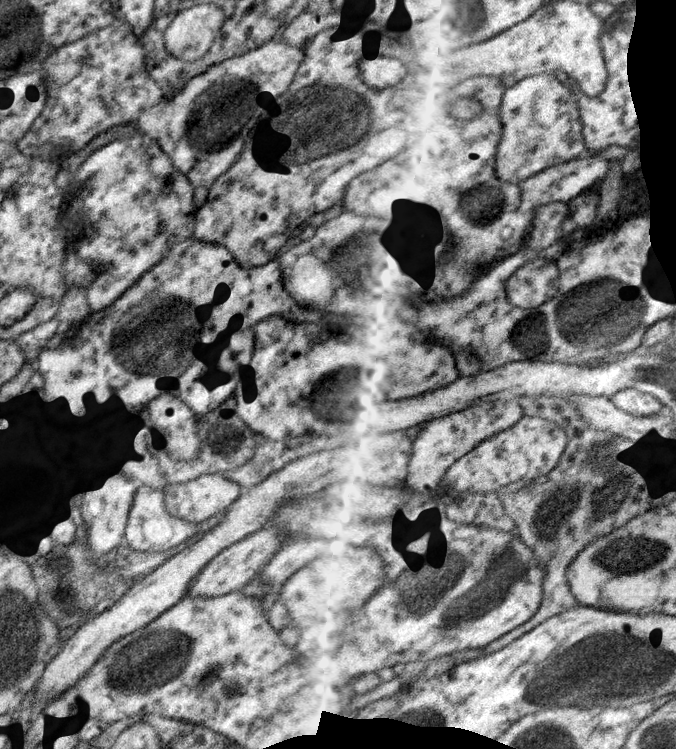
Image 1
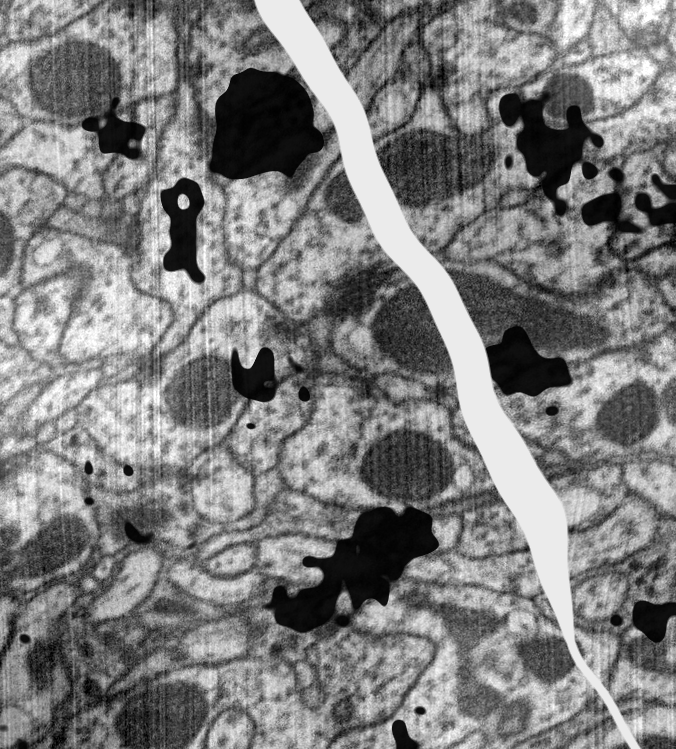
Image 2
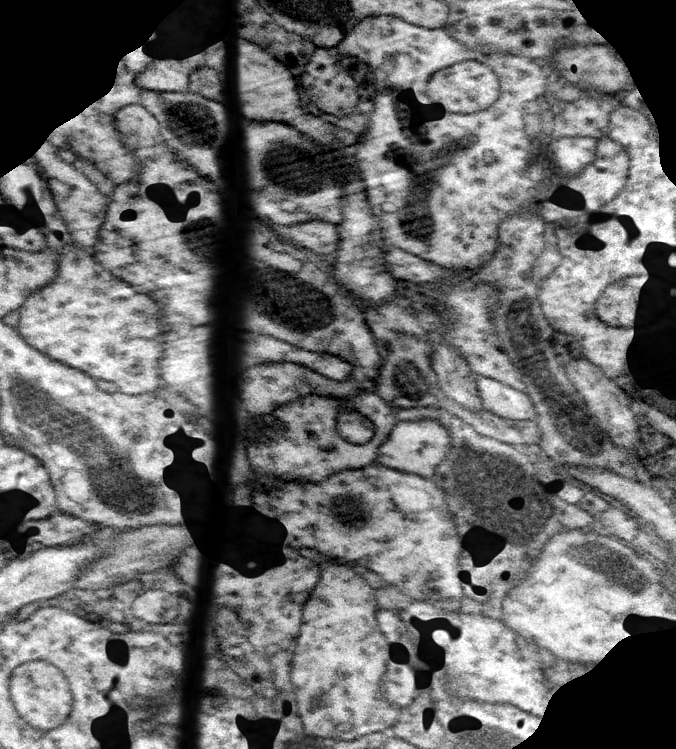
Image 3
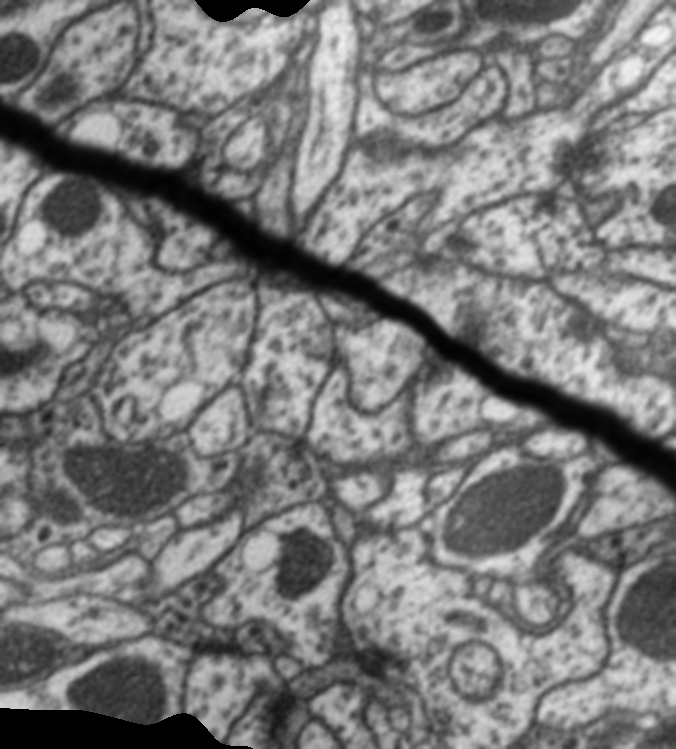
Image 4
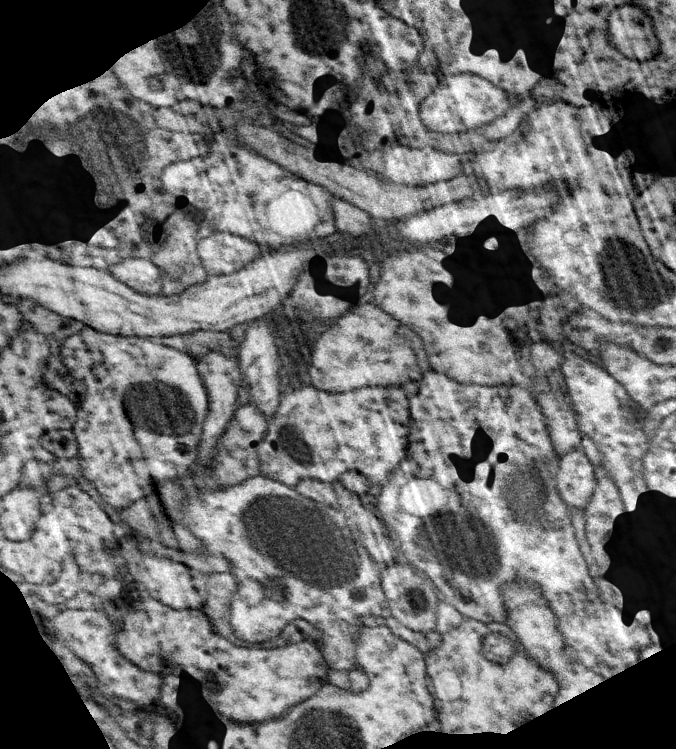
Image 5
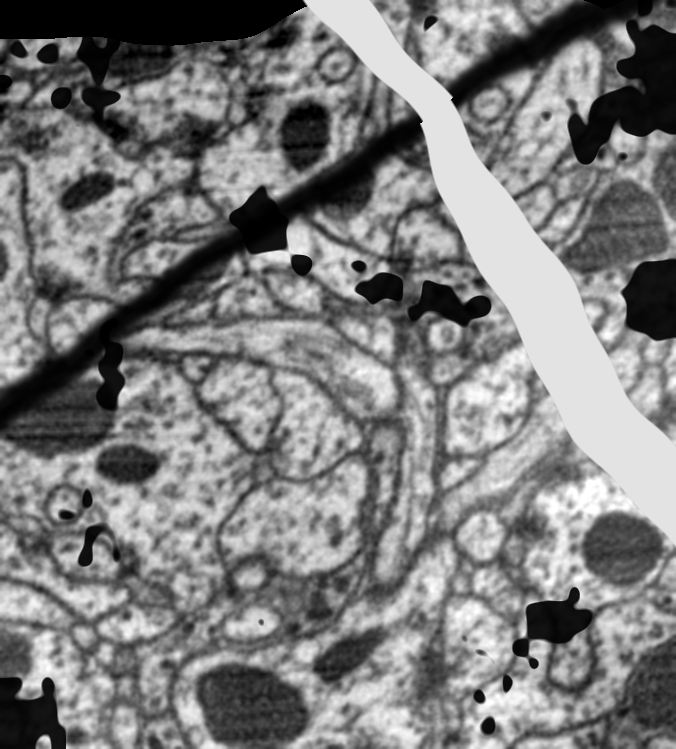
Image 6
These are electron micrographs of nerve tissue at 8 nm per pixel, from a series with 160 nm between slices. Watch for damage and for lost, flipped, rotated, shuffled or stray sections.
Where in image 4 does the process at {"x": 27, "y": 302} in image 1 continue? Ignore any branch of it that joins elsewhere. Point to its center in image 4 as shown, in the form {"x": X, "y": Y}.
{"x": 65, "y": 227}

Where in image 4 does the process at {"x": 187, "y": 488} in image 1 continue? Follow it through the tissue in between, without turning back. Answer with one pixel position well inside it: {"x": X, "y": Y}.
{"x": 190, "y": 552}

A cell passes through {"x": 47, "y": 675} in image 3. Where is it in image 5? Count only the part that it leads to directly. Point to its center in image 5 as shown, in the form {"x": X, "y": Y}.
{"x": 632, "y": 33}

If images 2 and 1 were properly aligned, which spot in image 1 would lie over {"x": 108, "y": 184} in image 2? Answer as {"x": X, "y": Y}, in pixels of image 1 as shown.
{"x": 38, "y": 138}

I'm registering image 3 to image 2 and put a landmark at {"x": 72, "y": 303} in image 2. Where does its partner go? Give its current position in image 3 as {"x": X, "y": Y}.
{"x": 359, "y": 674}

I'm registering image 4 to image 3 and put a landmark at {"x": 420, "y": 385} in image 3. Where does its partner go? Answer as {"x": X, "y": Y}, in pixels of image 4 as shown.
{"x": 265, "y": 477}

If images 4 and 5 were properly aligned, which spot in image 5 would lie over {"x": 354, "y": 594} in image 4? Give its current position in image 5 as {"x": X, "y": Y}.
{"x": 171, "y": 464}

